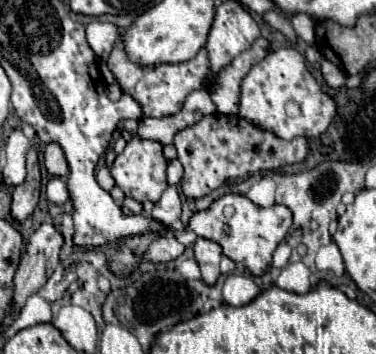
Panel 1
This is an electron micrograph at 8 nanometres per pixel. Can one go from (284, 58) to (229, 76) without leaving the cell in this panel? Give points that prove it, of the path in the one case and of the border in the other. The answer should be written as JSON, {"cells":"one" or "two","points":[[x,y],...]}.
{"cells":"two","points":[[238,115],[242,81],[252,68],[252,65],[262,61],[271,52],[271,49]]}

